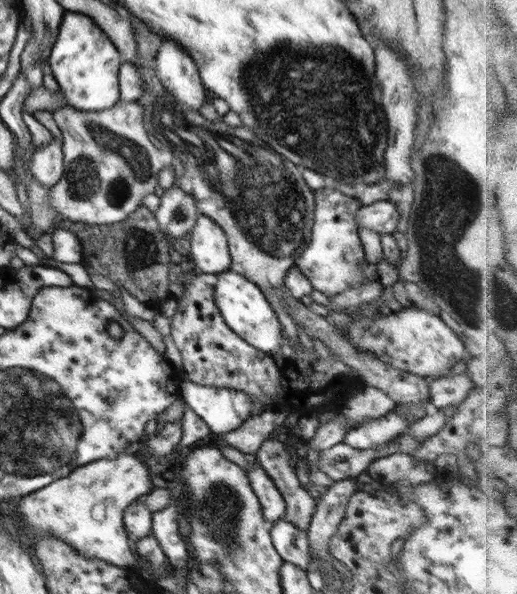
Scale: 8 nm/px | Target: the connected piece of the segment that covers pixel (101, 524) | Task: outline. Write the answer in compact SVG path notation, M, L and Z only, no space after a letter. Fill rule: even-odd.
M119 453L115 458L101 458L77 467L71 474L24 496L16 506L16 514L35 533L55 535L86 558L96 558L124 570L140 561L124 526L123 513L139 496L154 488L149 468L141 458Z

